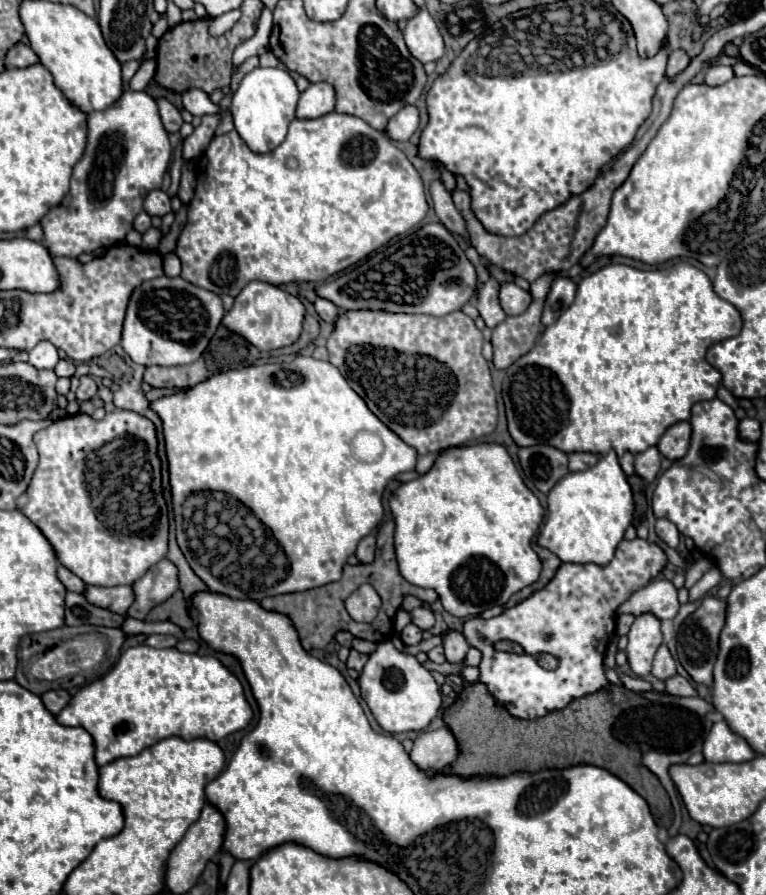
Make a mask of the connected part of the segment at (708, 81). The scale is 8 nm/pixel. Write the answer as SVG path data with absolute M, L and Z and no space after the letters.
M710 66L710 70L704 76L704 84L706 86L720 86L720 84L726 84L732 76L734 76L734 72L730 66Z

